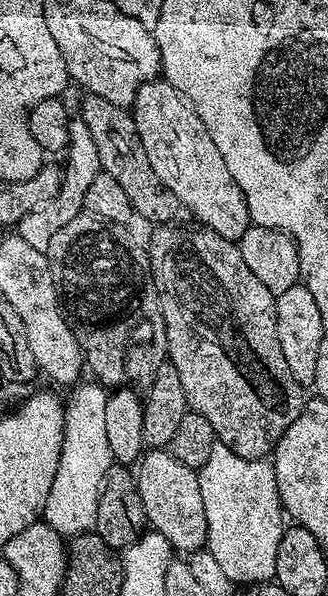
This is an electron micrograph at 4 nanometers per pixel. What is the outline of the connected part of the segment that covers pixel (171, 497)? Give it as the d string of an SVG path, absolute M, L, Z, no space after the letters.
M150 450L136 468L138 493L144 506L146 523L153 531L164 534L171 549L191 554L206 543L204 502L200 498L197 471L180 462L168 450Z

